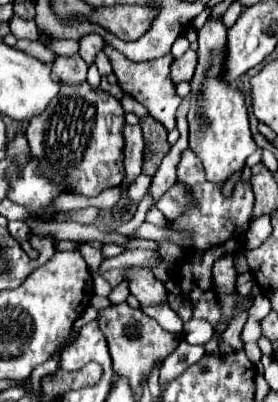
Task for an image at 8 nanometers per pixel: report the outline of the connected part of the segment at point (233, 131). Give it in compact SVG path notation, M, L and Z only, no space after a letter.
M221 18L207 22L199 30L199 64L191 80L191 108L187 114L189 148L199 156L205 174L213 184L223 184L233 174L241 172L247 158L257 150L257 144L249 130L245 96L237 88L231 88L229 84L225 86L225 82L219 78L225 58L225 38L227 28Z

